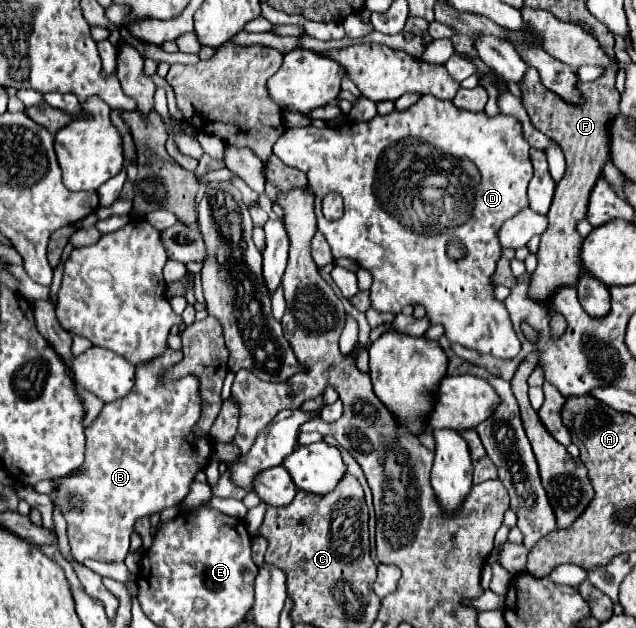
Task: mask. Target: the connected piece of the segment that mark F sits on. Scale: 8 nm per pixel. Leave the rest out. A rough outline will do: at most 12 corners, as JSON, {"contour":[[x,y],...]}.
{"contour":[[616,71],[580,83],[582,105],[524,75],[532,125],[566,159],[542,235],[532,299],[576,285],[576,229],[618,115]]}

